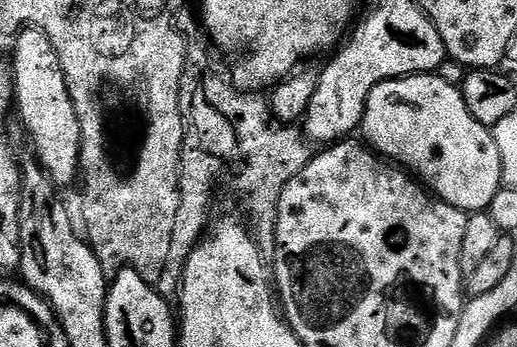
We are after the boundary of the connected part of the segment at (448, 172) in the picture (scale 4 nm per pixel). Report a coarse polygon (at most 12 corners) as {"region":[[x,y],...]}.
{"region":[[379,84],[360,130],[438,199],[484,212],[501,191],[492,130],[460,87]]}

